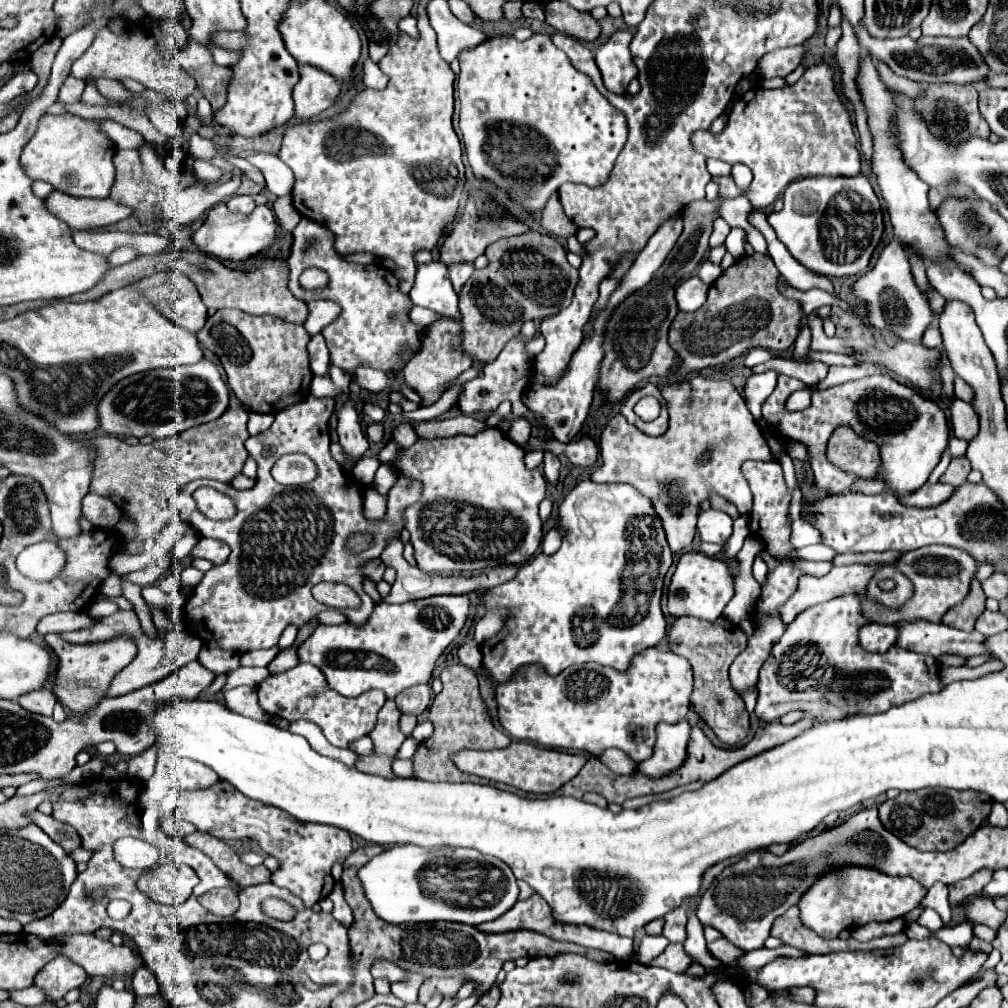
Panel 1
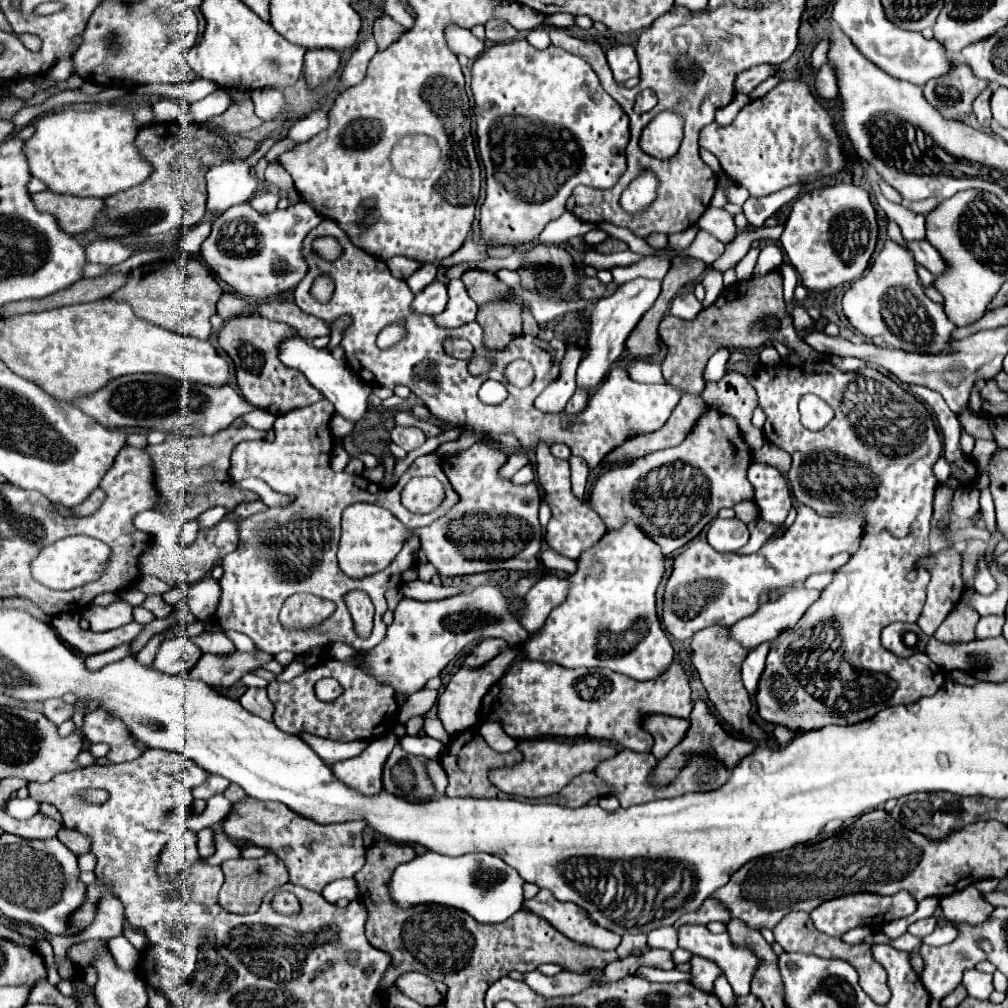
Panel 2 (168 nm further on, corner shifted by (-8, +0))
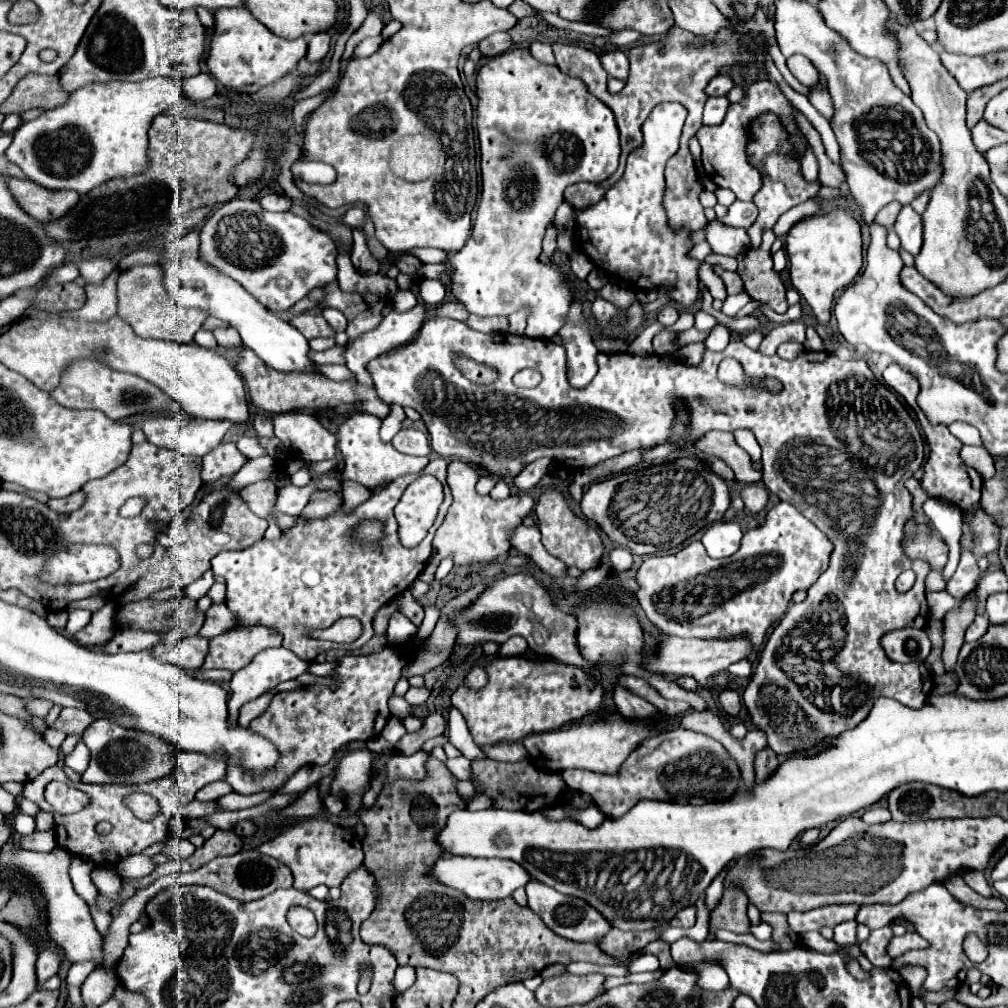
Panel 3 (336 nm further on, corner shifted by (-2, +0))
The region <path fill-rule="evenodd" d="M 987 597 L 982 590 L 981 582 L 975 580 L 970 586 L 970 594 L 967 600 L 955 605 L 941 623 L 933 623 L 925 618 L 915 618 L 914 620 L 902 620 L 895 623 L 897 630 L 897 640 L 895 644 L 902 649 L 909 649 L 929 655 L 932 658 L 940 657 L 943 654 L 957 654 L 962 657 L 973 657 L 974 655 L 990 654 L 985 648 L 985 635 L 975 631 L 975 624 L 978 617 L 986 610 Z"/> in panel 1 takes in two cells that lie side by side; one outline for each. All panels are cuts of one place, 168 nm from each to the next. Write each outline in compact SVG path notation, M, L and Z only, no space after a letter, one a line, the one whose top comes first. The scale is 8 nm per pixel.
M975 580L970 586L970 594L967 600L955 605L949 613L946 613L942 623L954 629L971 632L975 630L976 620L986 610L987 597L982 590L981 582Z
M925 618L898 621L895 628L897 630L895 644L898 647L932 658L943 654L957 654L967 658L990 654L985 648L987 638L975 630L961 631L942 622L927 621Z

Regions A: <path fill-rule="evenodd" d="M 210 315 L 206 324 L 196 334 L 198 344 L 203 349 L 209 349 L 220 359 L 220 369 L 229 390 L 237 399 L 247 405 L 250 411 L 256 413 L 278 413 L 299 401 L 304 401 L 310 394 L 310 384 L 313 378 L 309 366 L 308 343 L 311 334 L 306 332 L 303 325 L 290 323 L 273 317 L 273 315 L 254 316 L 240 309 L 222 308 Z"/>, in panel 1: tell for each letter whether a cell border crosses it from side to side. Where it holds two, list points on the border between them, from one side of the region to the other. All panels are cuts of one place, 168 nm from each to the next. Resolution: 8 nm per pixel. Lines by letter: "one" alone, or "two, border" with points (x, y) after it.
A: one

